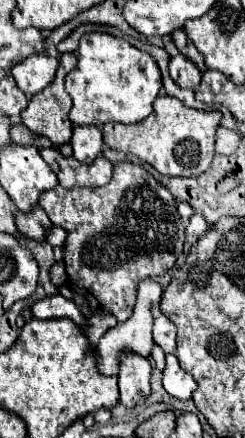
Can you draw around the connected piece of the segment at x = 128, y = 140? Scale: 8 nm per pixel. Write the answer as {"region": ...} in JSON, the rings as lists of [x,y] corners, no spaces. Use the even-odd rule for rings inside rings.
{"region":[[[160,96],[154,102],[154,112],[136,124],[104,124],[104,142],[118,152],[128,152],[152,164],[166,176],[198,176],[206,172],[214,158],[216,130],[222,114],[218,110],[194,110],[178,98]]]}

